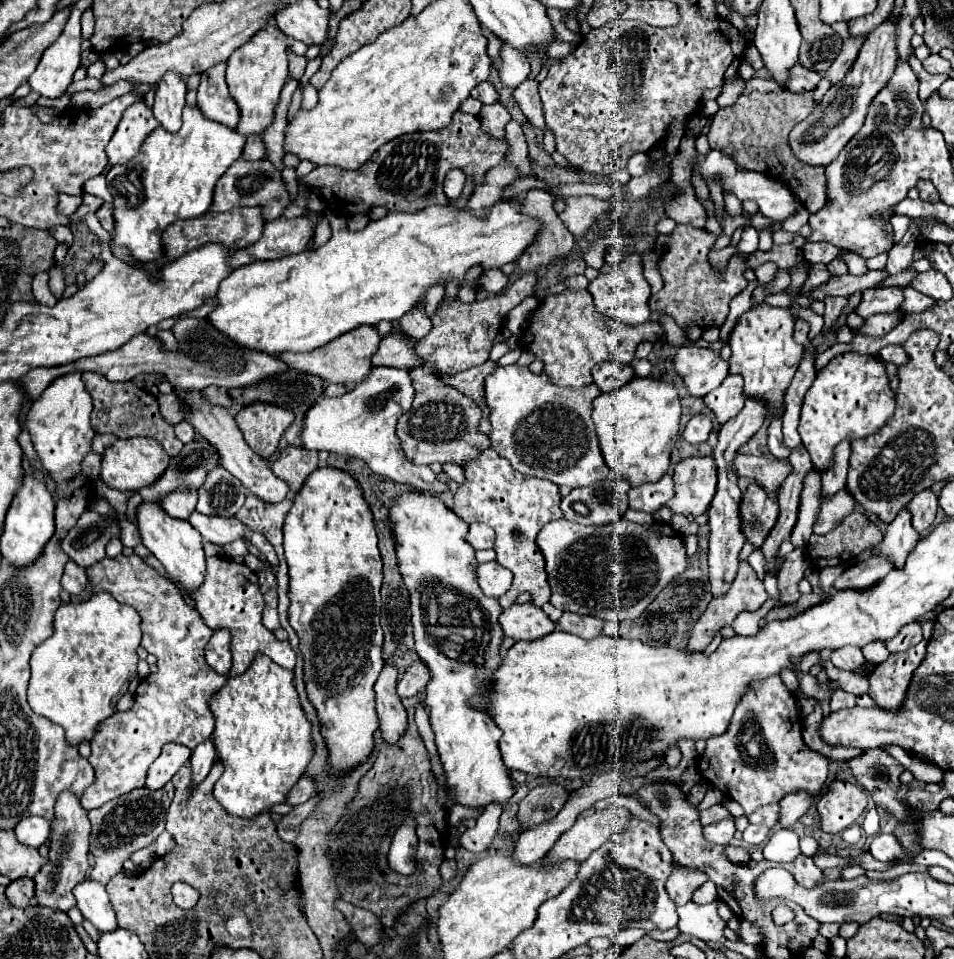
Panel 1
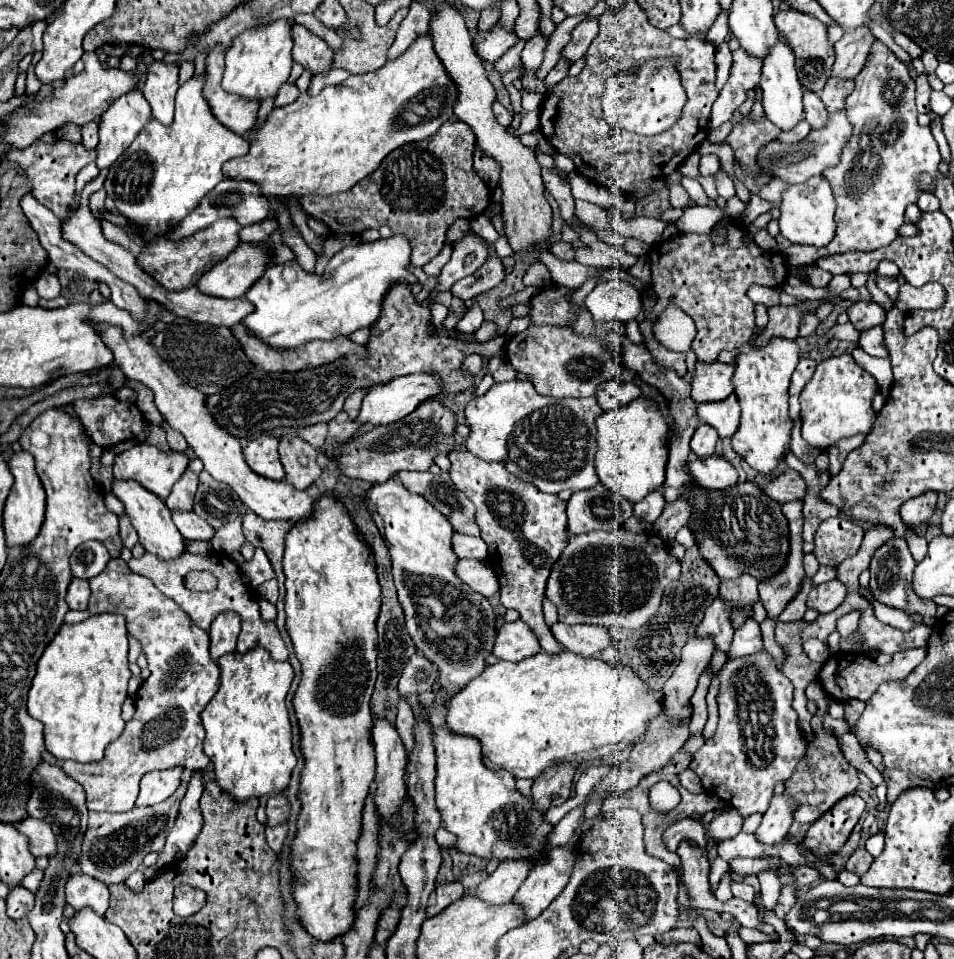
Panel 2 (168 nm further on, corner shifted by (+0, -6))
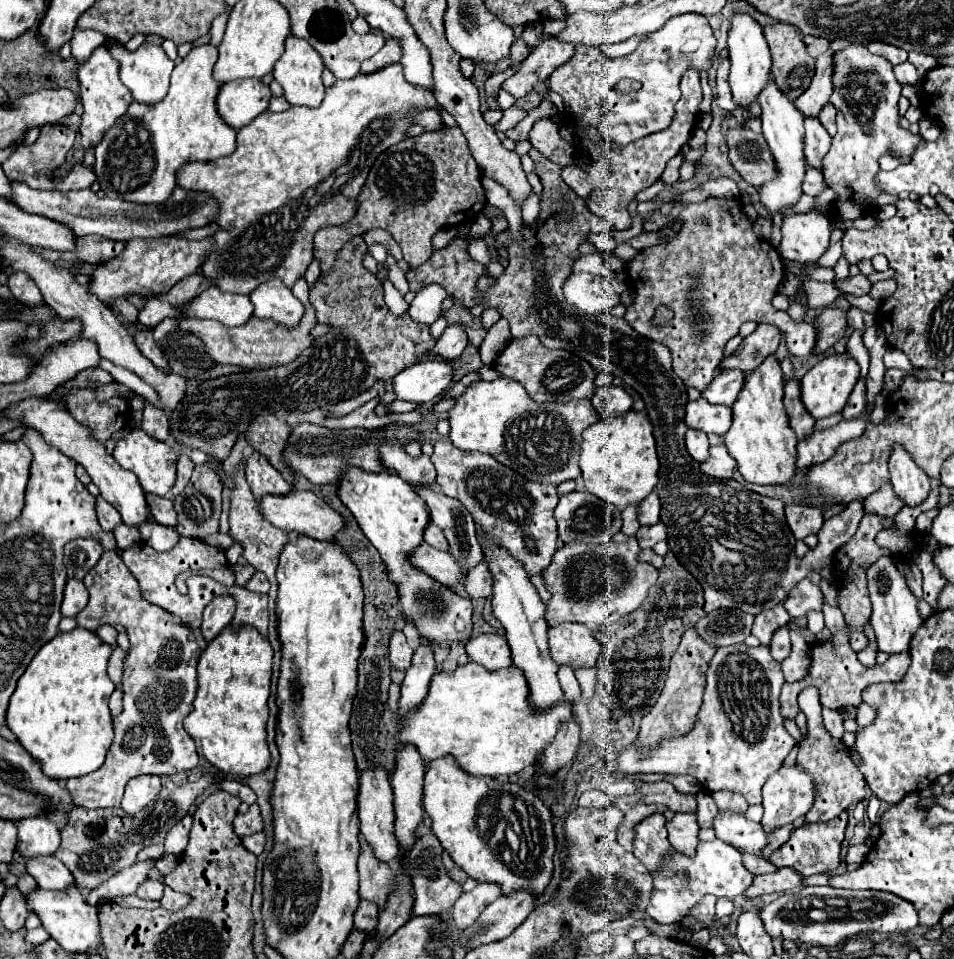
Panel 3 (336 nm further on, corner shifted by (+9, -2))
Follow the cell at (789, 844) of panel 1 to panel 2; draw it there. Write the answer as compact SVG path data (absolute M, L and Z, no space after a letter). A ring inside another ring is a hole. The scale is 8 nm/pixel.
M735 858L729 861L729 869L739 875L757 875L761 869L767 867L769 859Z

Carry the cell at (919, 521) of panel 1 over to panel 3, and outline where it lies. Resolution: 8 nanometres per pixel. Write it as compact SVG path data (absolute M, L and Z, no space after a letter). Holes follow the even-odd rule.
M894 447L890 471L894 493L904 501L904 505L916 507L926 501L930 493L930 479L924 475L924 471L920 471L920 467L916 467L912 457L902 447Z

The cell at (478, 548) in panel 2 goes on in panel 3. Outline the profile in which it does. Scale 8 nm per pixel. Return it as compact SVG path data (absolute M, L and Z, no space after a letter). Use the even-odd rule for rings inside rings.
M434 523L428 525L428 529L426 529L426 533L424 533L424 541L426 541L428 545L440 549L440 551L448 551L448 549L450 549L450 545L448 545L444 533L442 533L440 527L436 527Z

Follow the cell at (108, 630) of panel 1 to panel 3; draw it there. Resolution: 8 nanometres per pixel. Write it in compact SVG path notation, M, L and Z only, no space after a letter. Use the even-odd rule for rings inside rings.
M72 629L68 633L58 633L56 639L50 639L30 661L28 669L18 681L18 687L8 705L8 727L18 735L20 745L32 753L42 763L42 771L48 777L60 781L68 777L80 777L96 771L106 757L106 751L112 743L112 715L108 709L108 699L114 693L116 685L108 677L108 659L112 647L106 645L94 631Z

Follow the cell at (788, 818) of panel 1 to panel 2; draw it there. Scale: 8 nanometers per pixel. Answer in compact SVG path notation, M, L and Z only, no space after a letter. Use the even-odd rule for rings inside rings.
M811 681L809 687L805 689L805 695L809 701L817 703L817 713L811 719L815 741L807 743L807 753L805 753L805 759L801 761L801 767L797 767L797 771L785 781L785 795L791 795L801 803L795 811L795 821L811 825L823 813L827 813L837 801L841 801L847 795L853 795L859 789L859 771L843 757L835 735L823 729L823 717L827 713L829 699L823 687L819 685L819 681Z

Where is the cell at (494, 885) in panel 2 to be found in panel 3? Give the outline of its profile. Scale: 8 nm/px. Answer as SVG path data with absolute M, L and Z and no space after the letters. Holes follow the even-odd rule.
M478 883L472 891L462 893L452 909L452 921L456 929L470 927L480 913L500 897L500 885L498 883Z

